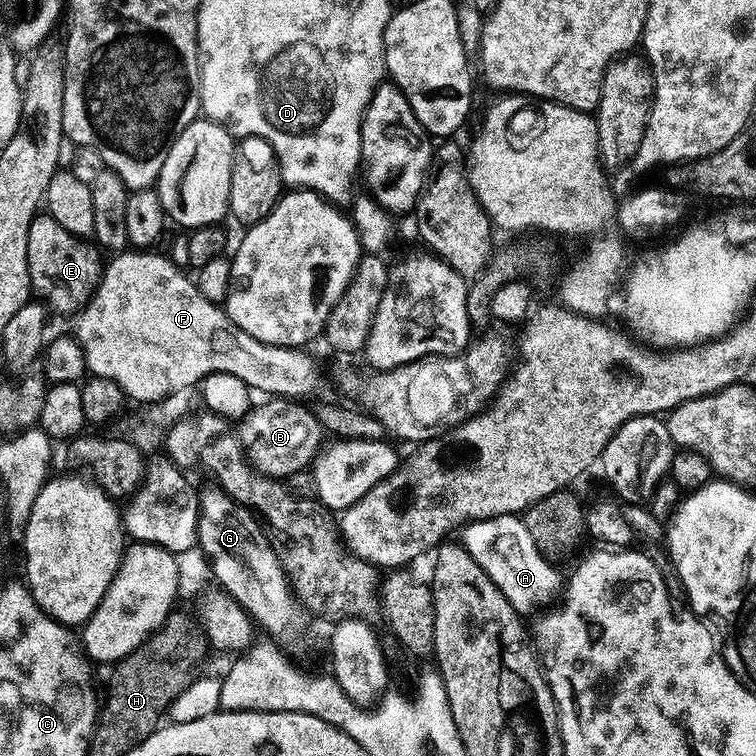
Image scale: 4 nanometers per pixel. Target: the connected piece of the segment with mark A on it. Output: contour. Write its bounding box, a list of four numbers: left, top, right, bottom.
[462,515,562,612]

